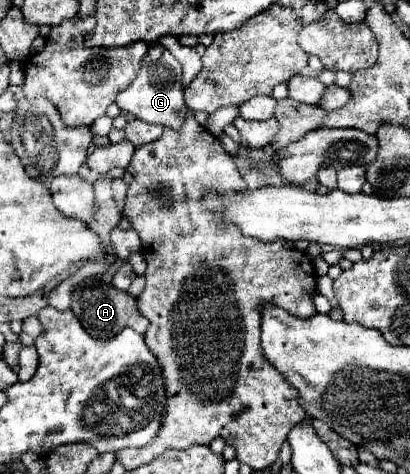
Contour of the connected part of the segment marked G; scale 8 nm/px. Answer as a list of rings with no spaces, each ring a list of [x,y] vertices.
[[[155,43],[149,47],[147,55],[141,61],[141,69],[137,77],[131,81],[131,85],[125,91],[117,95],[117,105],[121,107],[121,111],[127,111],[133,117],[139,117],[141,121],[147,121],[147,123],[165,125],[171,129],[179,129],[183,125],[187,105],[183,99],[181,67],[161,43]]]

